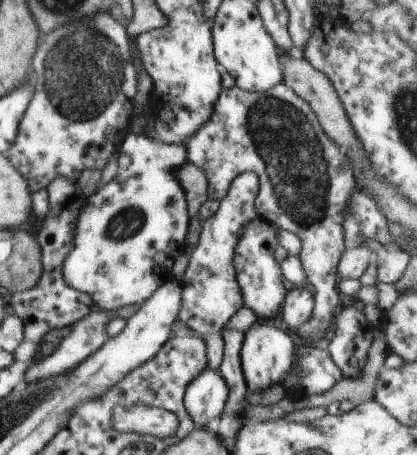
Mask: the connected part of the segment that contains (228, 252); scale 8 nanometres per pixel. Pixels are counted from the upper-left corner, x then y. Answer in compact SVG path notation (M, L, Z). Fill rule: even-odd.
M244 172L239 174L232 180L230 188L226 196L220 201L220 206L214 216L207 218L201 223L200 240L196 248L189 255L190 262L186 266L184 276L180 281L182 288L182 306L178 312L180 322L197 332L197 334L220 334L222 329L230 318L243 307L242 290L238 286L237 274L234 266L234 256L236 256L236 244L244 232L244 228L248 226L248 222L252 222L258 215L257 196L260 188L260 182L257 174L253 172Z

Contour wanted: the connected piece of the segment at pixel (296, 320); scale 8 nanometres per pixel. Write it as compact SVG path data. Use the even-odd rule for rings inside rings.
M295 286L287 290L282 306L282 320L292 331L300 328L304 322L310 320L315 298L309 286Z

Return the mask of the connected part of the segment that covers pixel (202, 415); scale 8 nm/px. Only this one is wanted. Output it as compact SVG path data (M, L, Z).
M206 370L196 376L184 398L186 412L190 414L196 429L207 429L211 420L220 417L228 398L228 386L219 370Z

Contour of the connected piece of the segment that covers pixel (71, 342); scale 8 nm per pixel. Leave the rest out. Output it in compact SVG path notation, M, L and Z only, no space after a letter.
M95 308L88 316L85 316L76 322L74 326L71 326L70 334L63 338L62 342L56 348L53 354L50 354L47 358L35 362L24 374L24 381L38 382L38 380L46 380L46 378L52 378L52 376L64 376L64 374L70 374L82 360L86 360L90 355L96 353L96 350L100 348L108 339L108 333L106 330L107 325L116 318L117 312L115 310L99 310Z

